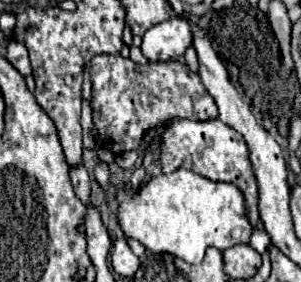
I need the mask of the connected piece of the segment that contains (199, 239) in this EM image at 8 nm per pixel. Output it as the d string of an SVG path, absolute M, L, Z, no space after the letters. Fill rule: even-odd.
M187 169L153 177L139 189L119 185L117 201L119 225L125 235L141 241L151 253L171 253L187 263L201 263L207 247L225 251L249 243L253 233L253 225L247 219L245 199L237 185L209 181Z

